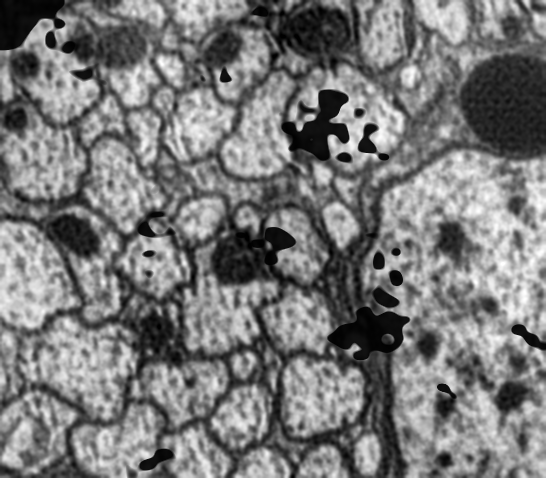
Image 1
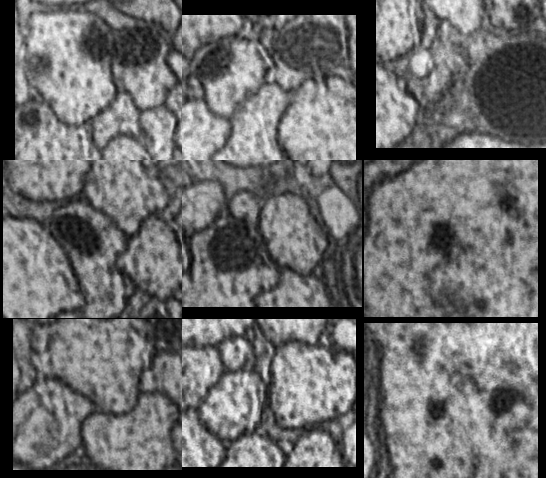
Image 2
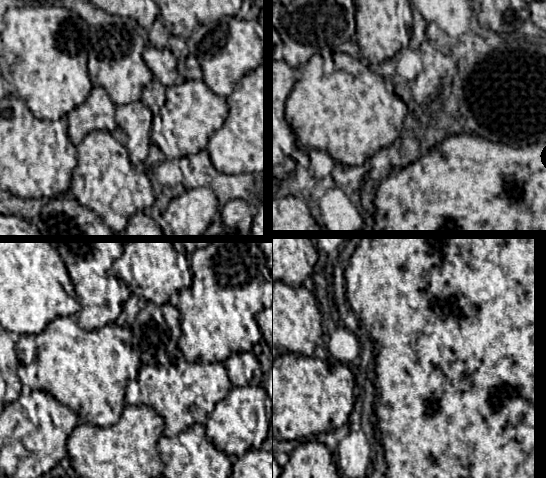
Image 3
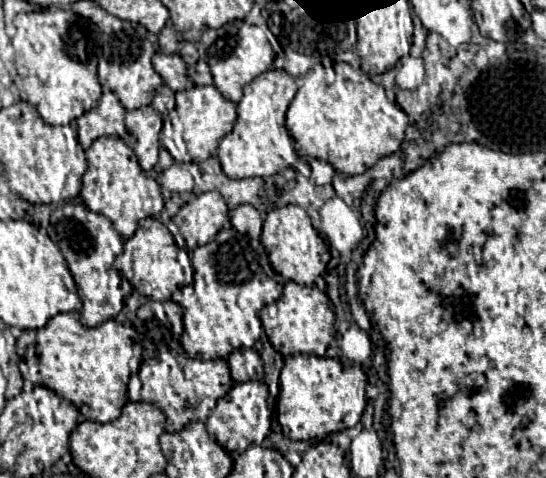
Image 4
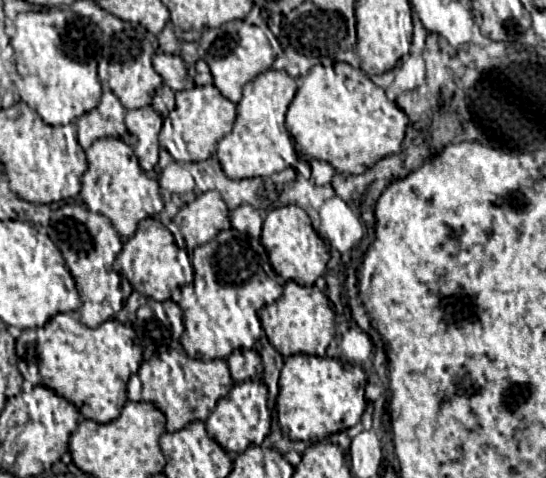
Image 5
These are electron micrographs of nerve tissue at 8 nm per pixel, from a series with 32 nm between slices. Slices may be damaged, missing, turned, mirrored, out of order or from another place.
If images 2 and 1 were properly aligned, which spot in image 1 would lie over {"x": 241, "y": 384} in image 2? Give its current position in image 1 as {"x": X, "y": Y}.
{"x": 249, "y": 396}

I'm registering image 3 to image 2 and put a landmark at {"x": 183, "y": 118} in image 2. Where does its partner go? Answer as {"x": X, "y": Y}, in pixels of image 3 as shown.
{"x": 181, "y": 99}

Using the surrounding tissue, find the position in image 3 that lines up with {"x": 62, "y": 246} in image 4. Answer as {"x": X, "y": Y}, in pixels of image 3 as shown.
{"x": 60, "y": 250}

